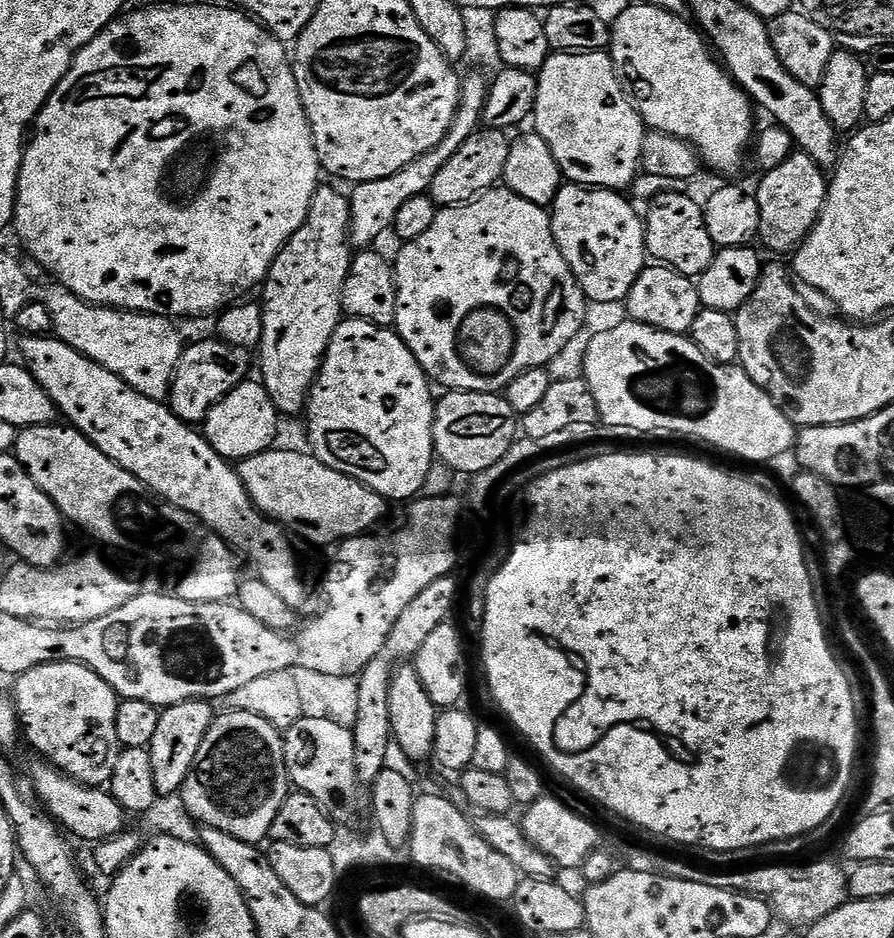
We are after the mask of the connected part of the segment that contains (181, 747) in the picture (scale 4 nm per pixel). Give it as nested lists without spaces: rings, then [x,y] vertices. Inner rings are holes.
[[[187,700],[161,711],[158,726],[154,730],[154,738],[148,744],[150,762],[154,766],[154,786],[157,797],[172,796],[181,791],[194,766],[194,758],[198,754],[198,746],[202,746],[202,738],[210,730],[214,719],[213,705],[206,700]]]

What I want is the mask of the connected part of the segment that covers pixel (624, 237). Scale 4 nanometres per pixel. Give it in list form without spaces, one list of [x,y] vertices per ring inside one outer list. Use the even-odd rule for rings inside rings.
[[[571,182],[561,187],[550,205],[558,250],[589,301],[627,301],[634,282],[644,273],[644,220],[632,207],[633,201],[619,191]]]

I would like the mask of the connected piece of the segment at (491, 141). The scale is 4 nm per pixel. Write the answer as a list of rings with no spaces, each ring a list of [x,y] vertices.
[[[478,130],[466,142],[462,142],[462,147],[458,149],[458,154],[438,170],[434,178],[430,195],[432,201],[440,208],[457,208],[459,204],[469,204],[477,196],[491,192],[504,179],[506,162],[510,155],[511,143],[509,137],[500,130]]]

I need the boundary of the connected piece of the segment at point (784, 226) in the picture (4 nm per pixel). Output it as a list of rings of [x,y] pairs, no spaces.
[[[796,150],[780,166],[764,172],[760,177],[760,185],[754,188],[760,211],[759,243],[764,243],[772,252],[795,253],[807,241],[824,209],[829,185],[825,169],[820,168],[814,158]]]

